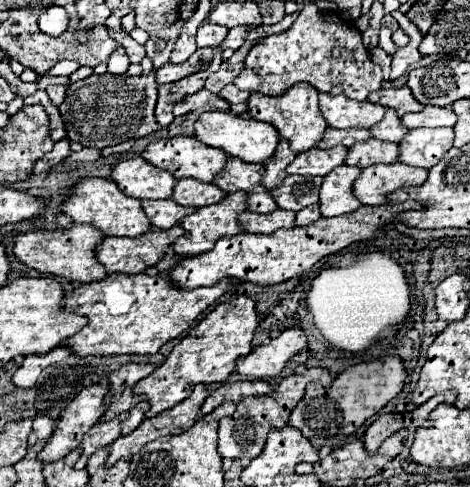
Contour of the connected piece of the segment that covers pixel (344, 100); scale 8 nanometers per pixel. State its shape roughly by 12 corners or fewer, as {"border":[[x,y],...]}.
{"border":[[319,93],[327,125],[369,129],[385,107],[345,95]]}

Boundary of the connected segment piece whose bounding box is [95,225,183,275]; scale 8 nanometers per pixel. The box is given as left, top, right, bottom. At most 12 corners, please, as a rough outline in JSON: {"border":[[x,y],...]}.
{"border":[[179,225],[141,237],[105,237],[107,273],[137,275],[183,235]]}

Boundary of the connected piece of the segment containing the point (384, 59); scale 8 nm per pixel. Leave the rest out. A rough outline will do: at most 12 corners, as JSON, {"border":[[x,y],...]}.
{"border":[[381,47],[371,49],[371,59],[383,69],[389,81],[391,55]]}

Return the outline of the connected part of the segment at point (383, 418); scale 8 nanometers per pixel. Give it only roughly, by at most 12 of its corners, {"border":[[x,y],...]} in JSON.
{"border":[[399,413],[379,415],[363,437],[365,449],[375,453],[379,445],[403,429]]}

